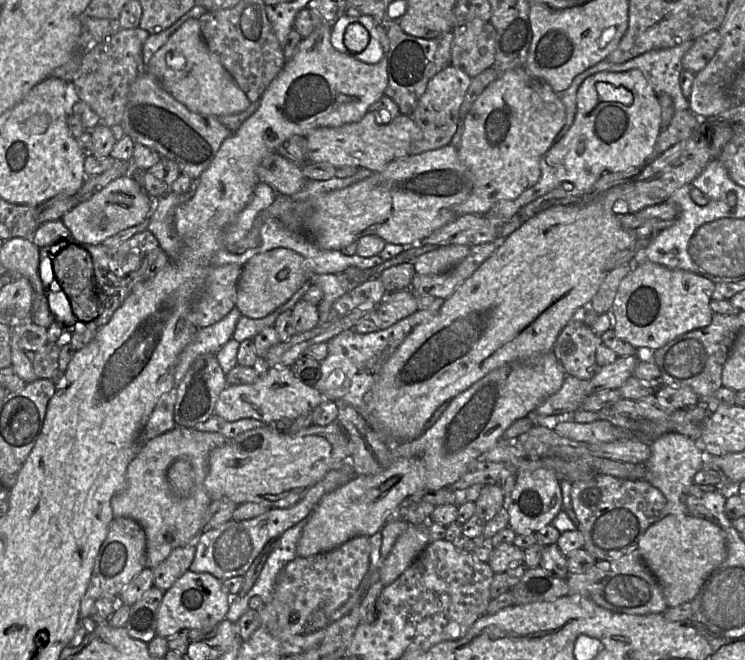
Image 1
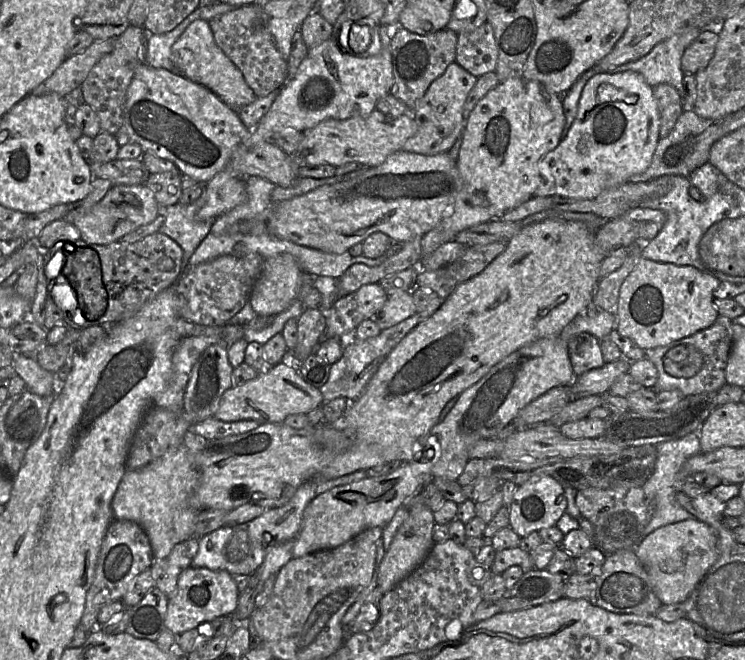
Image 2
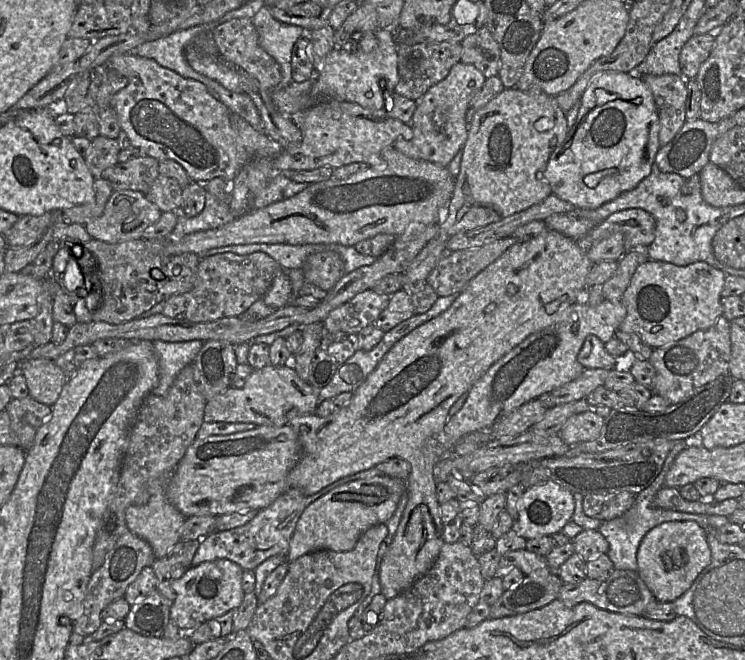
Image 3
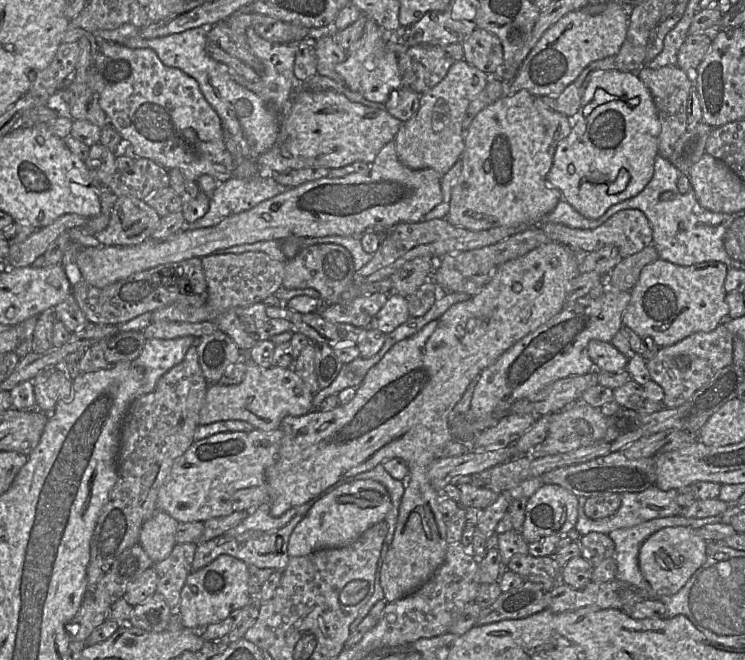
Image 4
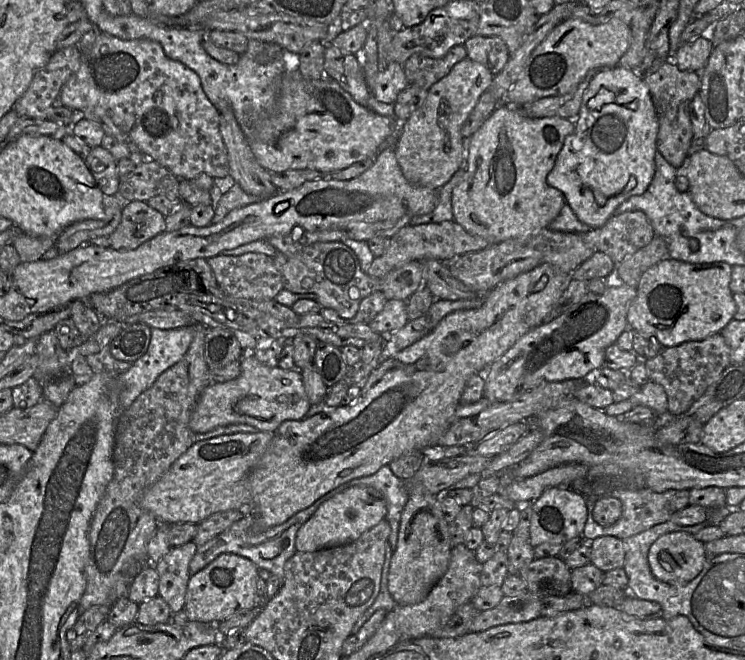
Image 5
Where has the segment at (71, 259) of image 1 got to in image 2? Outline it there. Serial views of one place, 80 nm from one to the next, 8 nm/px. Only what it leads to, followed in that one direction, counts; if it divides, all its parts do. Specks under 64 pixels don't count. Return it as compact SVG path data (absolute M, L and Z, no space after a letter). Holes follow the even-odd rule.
M79 247L64 255L62 275L75 293L76 307L88 321L97 320L107 306L107 292L97 252L90 247Z

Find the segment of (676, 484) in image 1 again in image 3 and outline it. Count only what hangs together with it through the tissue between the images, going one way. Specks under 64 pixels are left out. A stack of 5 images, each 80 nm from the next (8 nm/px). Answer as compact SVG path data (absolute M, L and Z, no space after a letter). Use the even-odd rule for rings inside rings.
M699 433L685 440L680 440L670 450L663 464L662 470L656 479L640 493L636 494L634 504L621 517L603 521L598 531L606 538L609 543L608 557L613 562L617 570L637 571L637 551L642 539L654 527L671 521L692 521L692 514L674 510L661 509L654 505L654 498L658 491L665 487L665 477L677 455L686 447L699 443Z

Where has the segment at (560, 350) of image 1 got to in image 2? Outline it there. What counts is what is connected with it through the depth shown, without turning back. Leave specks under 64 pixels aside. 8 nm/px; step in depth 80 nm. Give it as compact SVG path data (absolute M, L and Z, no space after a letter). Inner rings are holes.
M581 333L570 338L568 354L576 377L606 364L601 353L600 340L589 333Z

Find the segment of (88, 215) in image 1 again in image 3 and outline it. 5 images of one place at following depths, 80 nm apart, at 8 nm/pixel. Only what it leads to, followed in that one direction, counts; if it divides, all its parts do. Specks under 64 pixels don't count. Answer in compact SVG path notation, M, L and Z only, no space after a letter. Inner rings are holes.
M118 190L111 194L102 215L85 224L85 229L92 239L116 244L141 239L143 232L155 224L161 214L160 209L148 200L146 194L133 190Z

